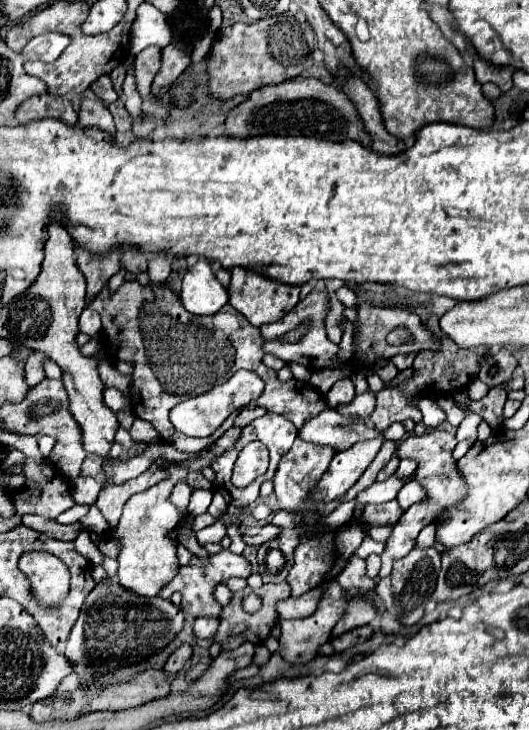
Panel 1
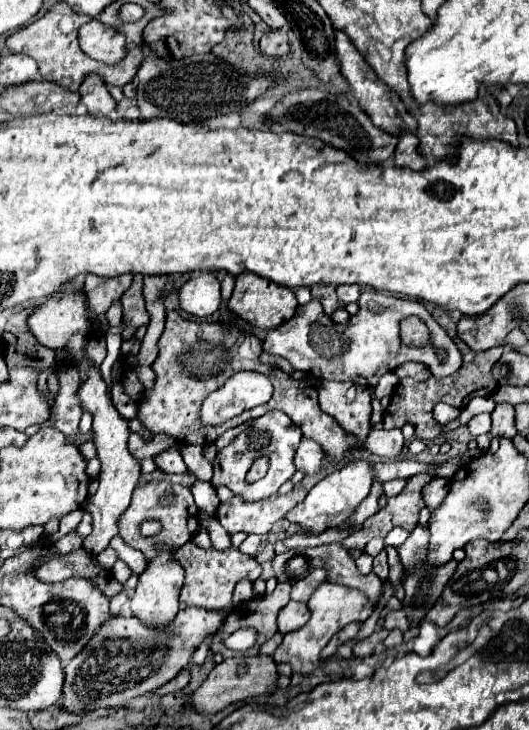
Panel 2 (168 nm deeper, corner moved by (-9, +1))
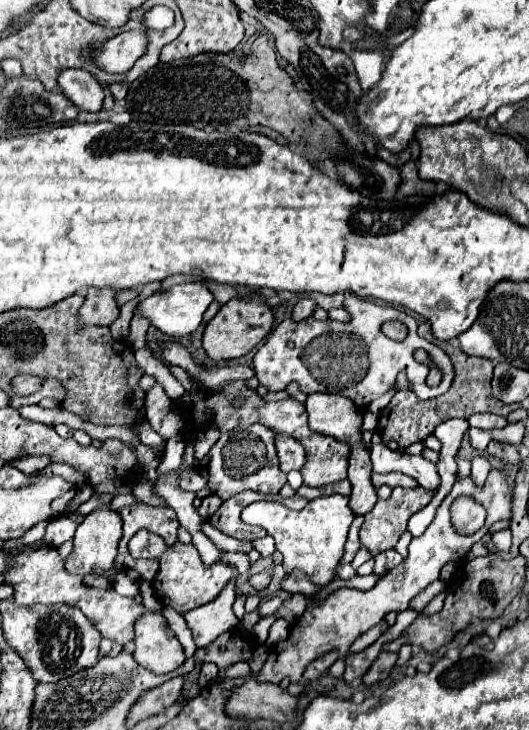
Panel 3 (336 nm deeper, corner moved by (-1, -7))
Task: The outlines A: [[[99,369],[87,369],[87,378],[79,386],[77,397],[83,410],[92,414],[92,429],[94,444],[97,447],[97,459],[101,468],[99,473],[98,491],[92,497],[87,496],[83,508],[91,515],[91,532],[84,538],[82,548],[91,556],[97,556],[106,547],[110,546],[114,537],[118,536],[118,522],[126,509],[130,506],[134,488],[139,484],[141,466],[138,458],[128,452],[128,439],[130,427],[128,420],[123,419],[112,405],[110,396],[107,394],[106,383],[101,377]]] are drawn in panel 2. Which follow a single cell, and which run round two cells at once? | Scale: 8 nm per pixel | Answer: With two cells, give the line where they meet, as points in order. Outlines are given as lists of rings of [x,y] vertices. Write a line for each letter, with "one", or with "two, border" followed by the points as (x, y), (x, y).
A: one

